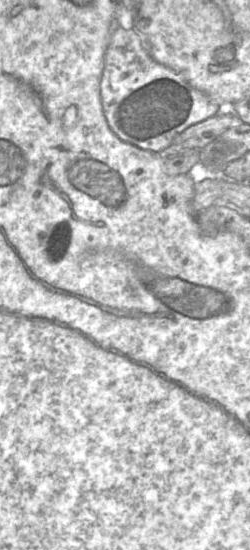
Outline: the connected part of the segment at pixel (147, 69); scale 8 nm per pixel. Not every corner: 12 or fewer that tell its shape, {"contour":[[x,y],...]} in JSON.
{"contour":[[134,28],[104,53],[111,131],[153,153],[221,112]]}

